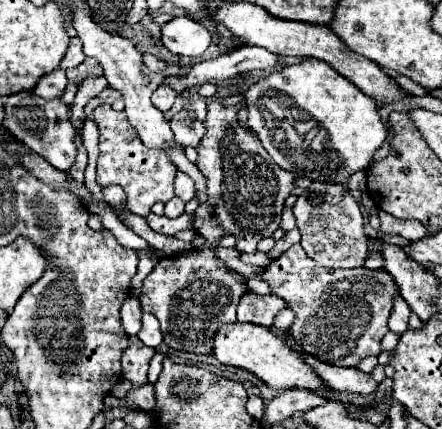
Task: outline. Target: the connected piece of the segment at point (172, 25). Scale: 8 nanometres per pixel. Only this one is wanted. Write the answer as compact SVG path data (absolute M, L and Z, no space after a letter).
M172 18L162 26L162 44L176 56L196 58L210 46L210 32L192 18Z

